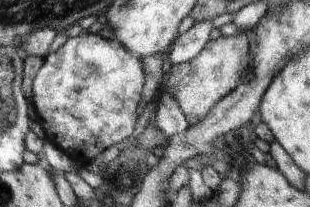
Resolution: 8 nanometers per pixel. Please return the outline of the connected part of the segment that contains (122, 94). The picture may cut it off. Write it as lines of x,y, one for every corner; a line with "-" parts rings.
82,32
80,35
75,37
69,37
67,41
59,47
55,52
51,52
44,57
44,63
39,67
37,74
32,82
32,100
35,103
35,108
37,114
36,119
38,123
42,126
45,133
45,140
51,141
57,145
67,156
71,159
79,162
86,163
88,161
97,158
101,153
105,152
109,146
125,140
128,136
131,136
135,124
137,124
137,117
140,113
141,105
141,95
144,83
144,70
142,62
131,54
123,45
112,41
110,39
105,39
99,34
93,34
89,32

